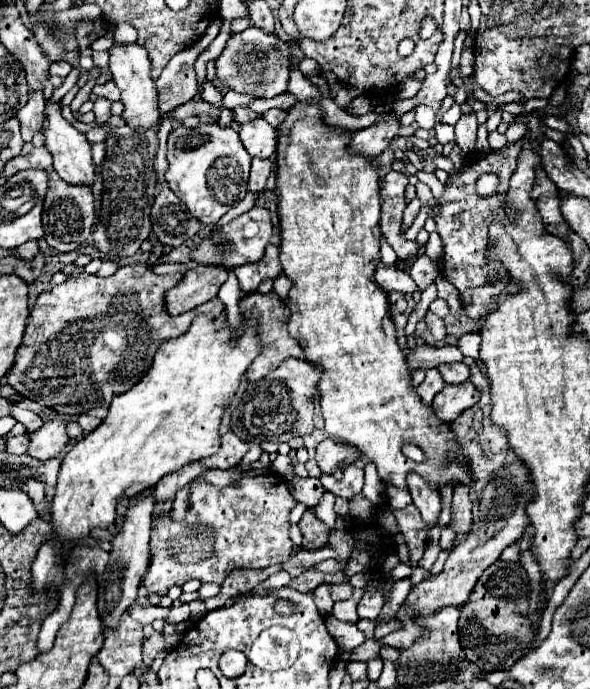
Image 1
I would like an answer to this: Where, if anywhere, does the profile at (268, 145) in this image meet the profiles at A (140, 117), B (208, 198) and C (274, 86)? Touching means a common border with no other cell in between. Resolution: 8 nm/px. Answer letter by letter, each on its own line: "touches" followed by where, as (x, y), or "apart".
A: apart
B: touches (244, 146)
C: apart

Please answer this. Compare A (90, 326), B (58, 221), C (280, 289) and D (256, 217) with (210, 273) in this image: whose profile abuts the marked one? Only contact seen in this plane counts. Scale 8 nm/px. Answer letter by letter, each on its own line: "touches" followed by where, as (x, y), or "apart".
A: touches (182, 312)
B: apart
C: apart
D: touches (215, 265)

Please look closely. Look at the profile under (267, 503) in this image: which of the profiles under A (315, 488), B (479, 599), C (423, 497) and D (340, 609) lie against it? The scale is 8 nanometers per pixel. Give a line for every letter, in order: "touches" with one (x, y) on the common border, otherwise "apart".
A: touches (291, 491)
B: apart
C: apart
D: apart

